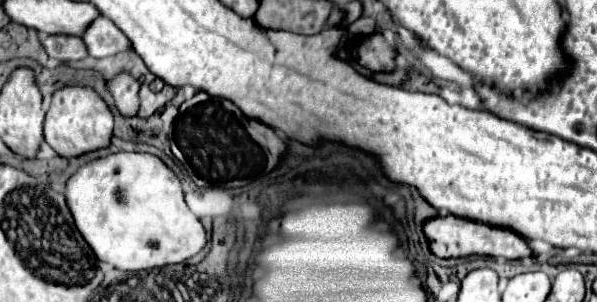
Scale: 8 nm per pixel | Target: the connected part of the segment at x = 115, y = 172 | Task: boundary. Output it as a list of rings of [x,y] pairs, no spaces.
[[[117,151],[83,163],[65,185],[75,227],[99,261],[123,271],[163,267],[195,257],[207,237],[201,221],[187,209],[179,177],[151,153]]]

